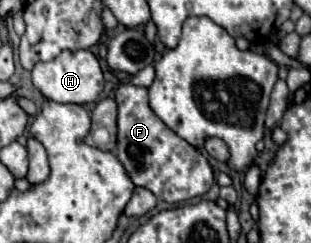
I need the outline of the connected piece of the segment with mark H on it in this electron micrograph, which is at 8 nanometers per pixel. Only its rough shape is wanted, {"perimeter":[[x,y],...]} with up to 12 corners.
{"perimeter":[[61,51],[33,67],[57,103],[93,103],[103,71],[91,51]]}

